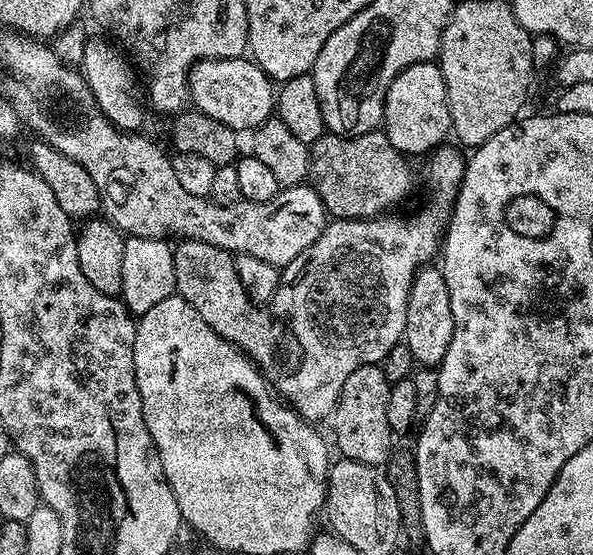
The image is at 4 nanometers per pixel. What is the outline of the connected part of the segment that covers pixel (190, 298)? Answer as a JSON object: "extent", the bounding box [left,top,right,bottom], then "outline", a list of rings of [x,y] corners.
{"extent":[172,145,466,423],"outline":[[[448,145],[437,146],[427,159],[428,203],[417,214],[410,218],[381,216],[329,221],[314,244],[282,267],[280,287],[267,306],[259,307],[248,299],[242,280],[238,280],[236,259],[229,251],[189,238],[175,243],[172,255],[176,293],[188,301],[190,308],[194,308],[194,312],[198,312],[218,336],[243,350],[260,367],[268,385],[308,422],[319,423],[319,418],[327,414],[329,417],[335,411],[342,384],[346,384],[354,368],[383,363],[390,350],[402,342],[412,282],[419,270],[429,265],[441,249],[448,219],[452,216],[452,205],[456,203],[456,192],[464,175],[466,158],[461,147]]]}

